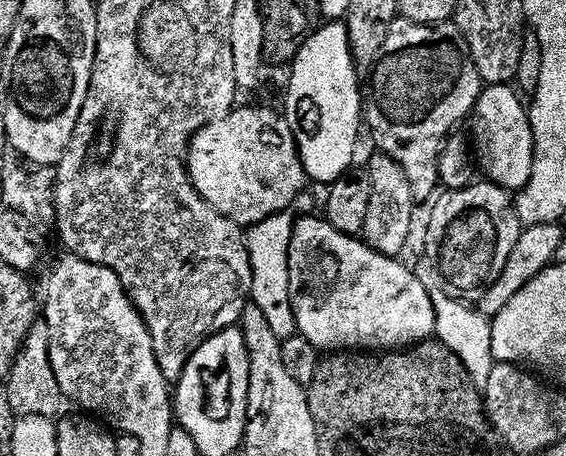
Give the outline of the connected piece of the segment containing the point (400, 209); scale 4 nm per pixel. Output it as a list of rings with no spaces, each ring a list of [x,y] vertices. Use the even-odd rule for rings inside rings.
[[[374,152],[368,165],[371,178],[371,204],[368,208],[367,222],[364,224],[361,237],[367,246],[389,258],[398,258],[406,250],[410,242],[410,229],[414,226],[414,209],[416,203],[412,196],[412,188],[408,184],[408,176],[387,154]]]

